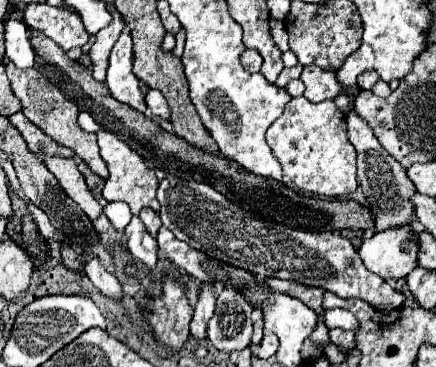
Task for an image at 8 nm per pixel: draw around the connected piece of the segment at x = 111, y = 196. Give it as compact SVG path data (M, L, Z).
M100 129L100 133L96 133L96 137L98 137L98 145L100 145L100 157L106 161L106 167L108 167L108 179L106 179L104 193L102 193L106 197L106 201L128 203L132 209L132 215L138 215L140 209L144 209L144 207L152 207L154 211L160 211L160 203L156 199L158 179L156 179L154 169L148 169L146 163L142 161L142 157L138 157L138 153L134 153L124 141L114 137L114 133Z

